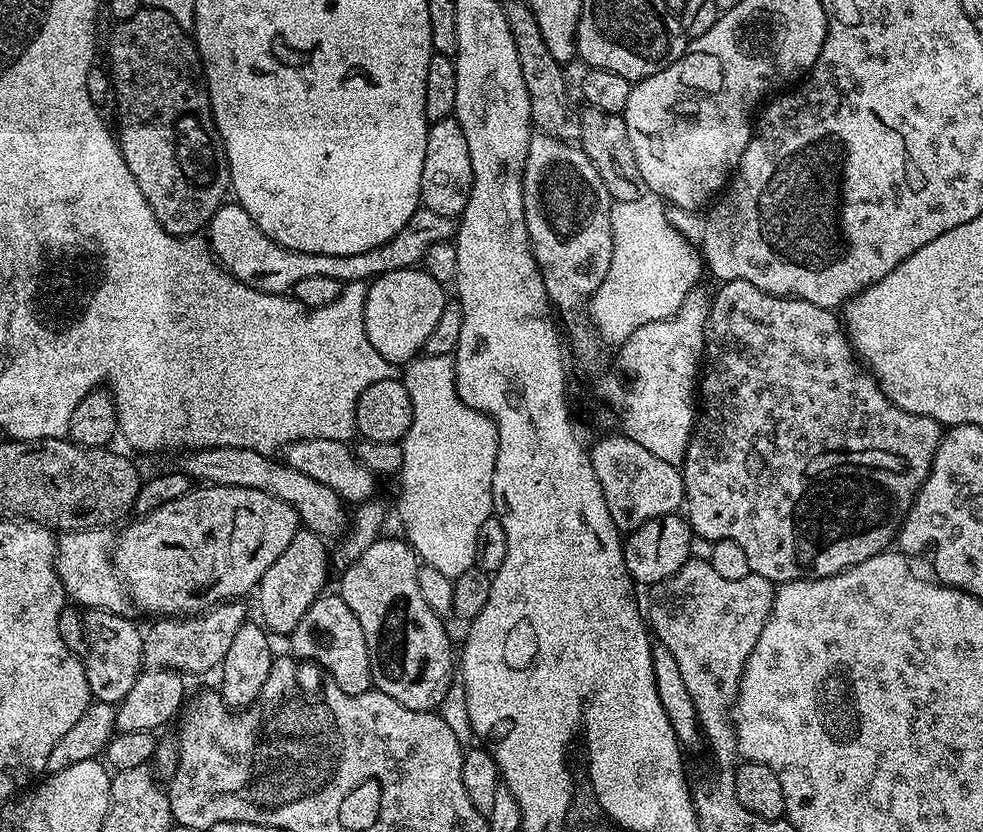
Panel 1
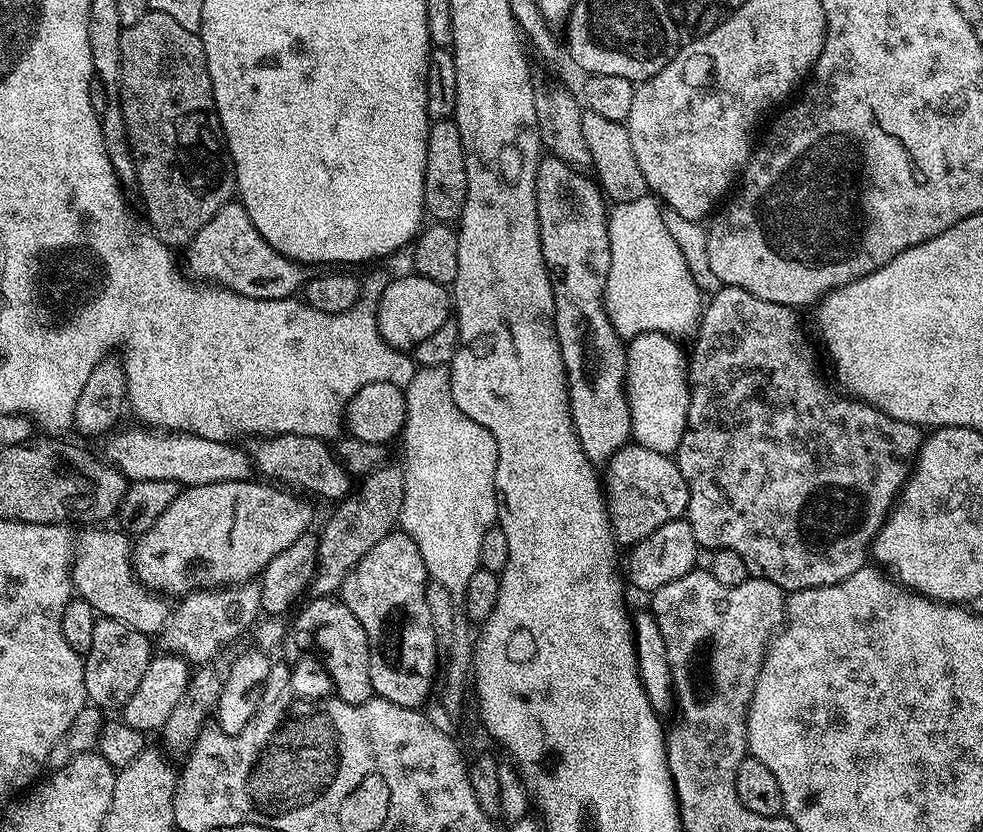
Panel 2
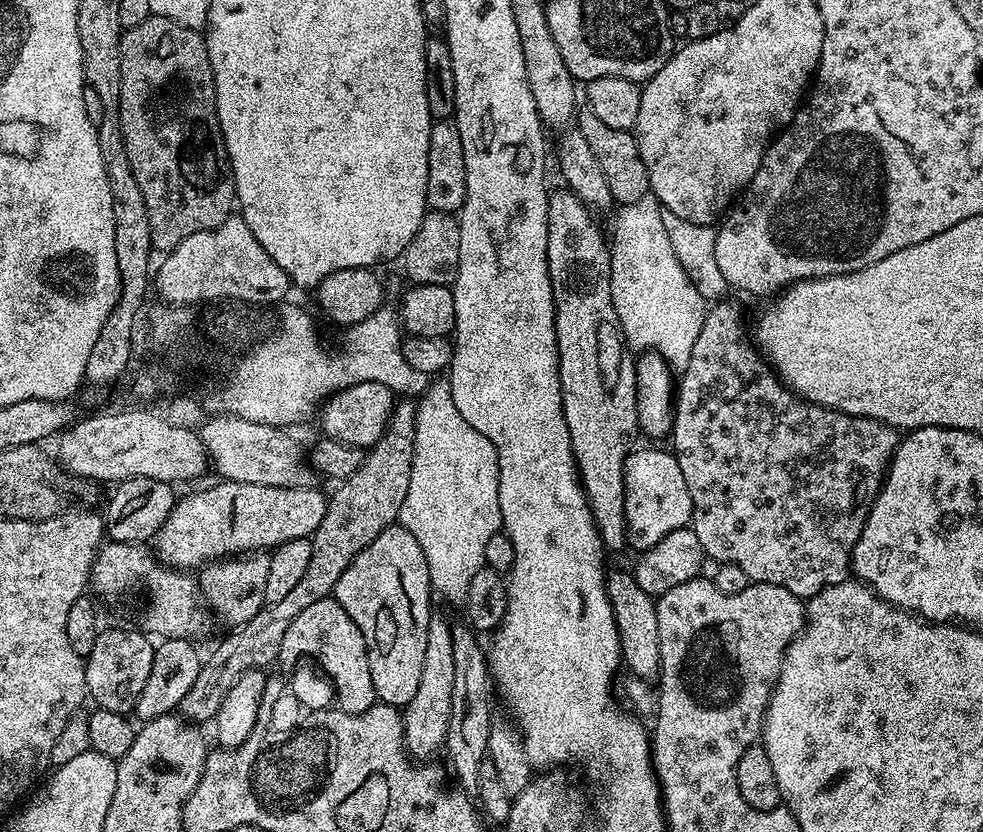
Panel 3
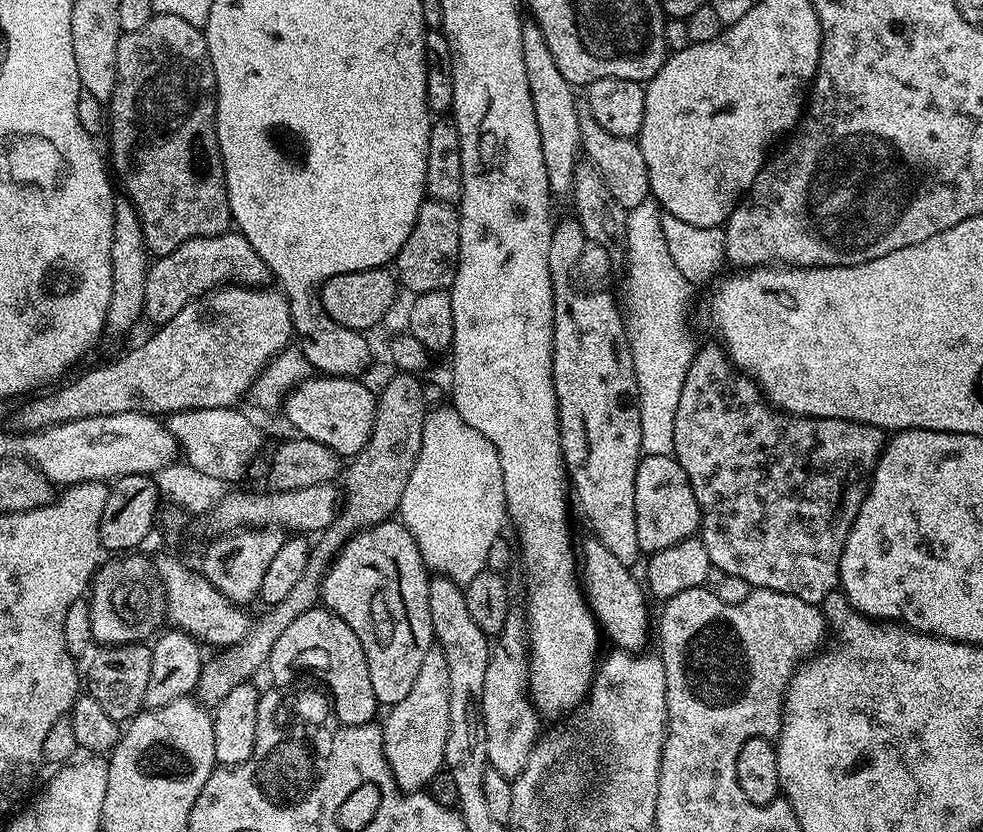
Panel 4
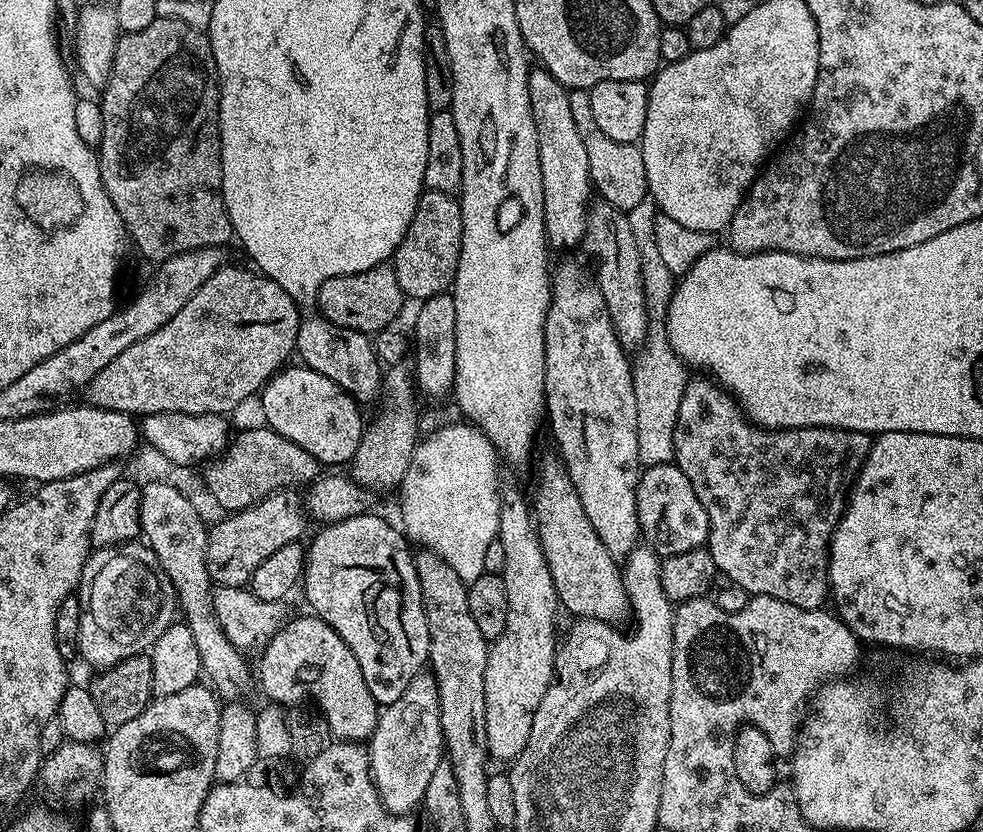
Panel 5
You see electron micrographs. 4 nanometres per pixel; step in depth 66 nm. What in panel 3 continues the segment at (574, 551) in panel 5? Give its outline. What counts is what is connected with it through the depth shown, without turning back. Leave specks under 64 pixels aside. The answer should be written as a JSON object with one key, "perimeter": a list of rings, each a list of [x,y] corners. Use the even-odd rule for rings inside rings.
{"perimeter":[[[609,571],[606,576],[606,587],[608,597],[610,598],[610,606],[614,610],[614,618],[618,626],[618,638],[620,639],[620,654],[623,667],[625,669],[629,668],[632,671],[631,675],[637,679],[642,679],[646,682],[655,681],[660,675],[660,643],[658,642],[656,600],[648,596],[646,590],[642,590],[642,586],[638,586],[635,575],[631,571]]]}

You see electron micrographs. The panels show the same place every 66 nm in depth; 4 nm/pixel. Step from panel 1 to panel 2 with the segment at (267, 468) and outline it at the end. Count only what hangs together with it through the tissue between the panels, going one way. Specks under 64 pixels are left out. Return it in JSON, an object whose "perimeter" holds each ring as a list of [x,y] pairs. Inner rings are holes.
{"perimeter":[[[135,426],[125,432],[116,430],[104,441],[103,459],[117,468],[129,481],[172,480],[181,486],[193,488],[214,482],[238,482],[254,476],[252,457],[247,451],[234,448],[223,440],[207,440],[191,436],[188,432],[153,430],[147,426]]]}

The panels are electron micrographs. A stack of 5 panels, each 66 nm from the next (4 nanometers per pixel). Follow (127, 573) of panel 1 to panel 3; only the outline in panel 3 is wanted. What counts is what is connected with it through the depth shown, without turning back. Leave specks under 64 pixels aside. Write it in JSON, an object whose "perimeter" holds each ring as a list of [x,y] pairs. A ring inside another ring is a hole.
{"perimeter":[[[220,480],[216,482],[213,488],[204,488],[201,492],[196,492],[193,496],[181,495],[174,507],[170,510],[170,514],[166,518],[166,522],[160,527],[159,532],[154,537],[154,555],[161,564],[175,568],[177,570],[199,570],[205,564],[213,560],[222,560],[229,556],[239,556],[250,552],[259,552],[261,550],[275,550],[279,544],[285,544],[287,540],[294,538],[310,538],[318,530],[319,523],[322,518],[326,517],[329,497],[319,492],[319,487],[310,488],[283,488],[282,486],[254,486],[246,482],[234,482],[233,480]]]}

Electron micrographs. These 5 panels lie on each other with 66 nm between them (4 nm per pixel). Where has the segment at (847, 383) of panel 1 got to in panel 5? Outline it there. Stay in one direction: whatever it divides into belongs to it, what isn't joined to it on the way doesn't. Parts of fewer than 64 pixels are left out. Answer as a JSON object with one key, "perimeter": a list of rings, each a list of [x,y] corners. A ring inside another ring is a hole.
{"perimeter":[[[700,378],[704,380],[689,379],[686,390],[682,394],[682,406],[678,406],[678,422],[674,426],[674,450],[676,451],[674,463],[682,470],[682,474],[686,474],[686,478],[690,478],[690,486],[694,486],[694,494],[698,494],[698,502],[702,502],[702,506],[706,510],[706,518],[708,519],[708,542],[707,550],[714,558],[714,566],[717,573],[721,577],[725,576],[725,581],[736,584],[742,590],[746,590],[752,596],[769,596],[770,598],[778,598],[782,602],[790,602],[794,606],[802,606],[803,608],[819,608],[825,601],[829,599],[830,589],[828,586],[828,544],[832,541],[832,531],[838,526],[840,515],[844,512],[844,506],[848,503],[848,494],[852,490],[853,484],[856,482],[856,476],[860,472],[860,467],[866,462],[866,458],[872,449],[873,437],[867,432],[851,432],[850,430],[842,430],[841,428],[761,428],[760,425],[752,423],[747,416],[744,415],[739,404],[736,403],[736,397],[731,392],[720,387],[715,380],[711,378]]]}

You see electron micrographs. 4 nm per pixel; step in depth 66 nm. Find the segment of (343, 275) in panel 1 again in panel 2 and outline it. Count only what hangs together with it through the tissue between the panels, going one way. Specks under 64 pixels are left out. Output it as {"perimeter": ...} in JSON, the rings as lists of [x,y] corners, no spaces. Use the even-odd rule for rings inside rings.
{"perimeter":[[[229,202],[225,208],[218,210],[202,230],[186,246],[188,252],[189,277],[212,286],[229,288],[232,292],[246,298],[263,300],[286,300],[295,297],[306,283],[305,265],[286,258],[250,222],[243,204]]]}

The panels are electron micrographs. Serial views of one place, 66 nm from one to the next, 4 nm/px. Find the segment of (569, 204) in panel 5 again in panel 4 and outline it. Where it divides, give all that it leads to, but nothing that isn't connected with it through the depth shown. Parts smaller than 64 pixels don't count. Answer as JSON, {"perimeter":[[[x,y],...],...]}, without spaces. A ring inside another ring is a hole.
{"perimeter":[[[534,22],[521,23],[522,62],[526,62],[526,82],[530,82],[530,98],[534,102],[534,118],[538,122],[538,138],[542,138],[542,162],[546,162],[546,178],[553,197],[567,197],[572,191],[572,179],[582,156],[578,130],[577,89],[558,70],[558,62],[542,38],[542,30]]]}

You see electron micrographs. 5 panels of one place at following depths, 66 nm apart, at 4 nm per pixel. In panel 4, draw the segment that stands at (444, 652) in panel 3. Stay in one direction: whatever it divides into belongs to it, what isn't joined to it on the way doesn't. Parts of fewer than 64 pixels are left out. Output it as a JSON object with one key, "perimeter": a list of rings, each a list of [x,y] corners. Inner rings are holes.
{"perimeter":[[[438,646],[426,652],[422,658],[417,677],[402,702],[391,705],[387,709],[388,717],[382,720],[384,729],[384,757],[388,769],[392,771],[392,780],[401,792],[419,792],[431,785],[434,777],[439,776],[444,768],[444,751],[446,750],[446,734],[450,730],[450,674],[447,669],[446,656]]]}

